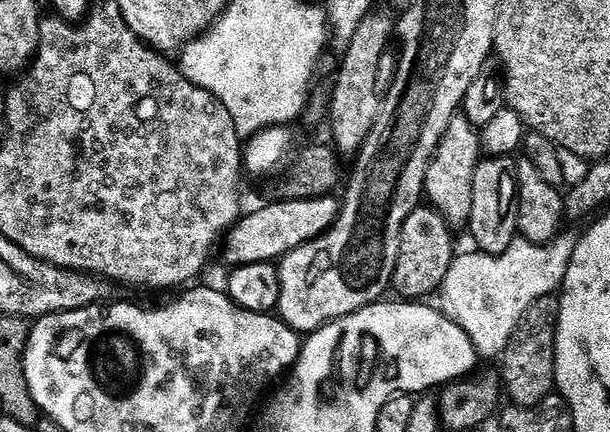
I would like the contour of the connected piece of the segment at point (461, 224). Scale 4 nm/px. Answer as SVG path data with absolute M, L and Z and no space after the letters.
M457 114L449 124L441 144L430 162L430 170L426 170L426 182L424 183L424 194L427 203L435 208L439 216L444 219L453 229L463 229L470 218L470 202L474 191L474 170L479 166L482 159L480 147L480 132L478 128L471 124L463 114Z

